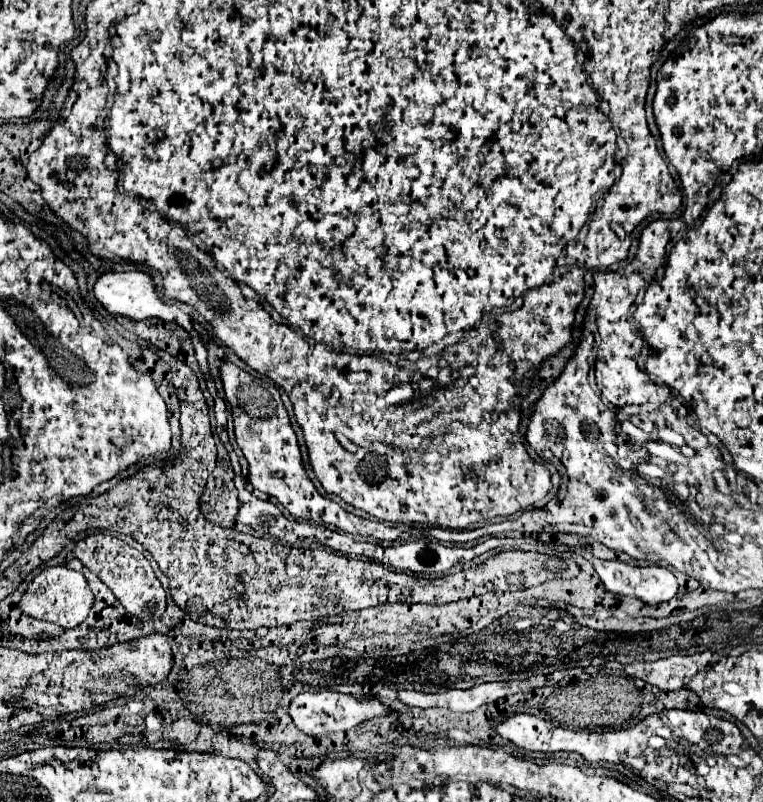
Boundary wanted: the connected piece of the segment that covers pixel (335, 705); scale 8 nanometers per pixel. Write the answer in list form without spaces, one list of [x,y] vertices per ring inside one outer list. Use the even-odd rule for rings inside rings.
[[[300,692],[292,704],[290,704],[290,716],[294,724],[310,736],[320,736],[328,732],[346,732],[352,730],[354,726],[380,718],[380,716],[390,716],[392,708],[388,704],[382,704],[376,696],[372,698],[356,698],[352,694],[340,694],[340,692]]]

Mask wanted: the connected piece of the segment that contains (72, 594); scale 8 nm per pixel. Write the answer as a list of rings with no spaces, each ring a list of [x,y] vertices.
[[[52,566],[52,568],[44,568],[40,574],[34,576],[30,586],[22,594],[18,608],[22,614],[32,616],[36,620],[54,622],[62,628],[74,628],[86,618],[86,614],[92,608],[92,602],[94,602],[94,596],[82,572],[74,572],[66,566]]]

